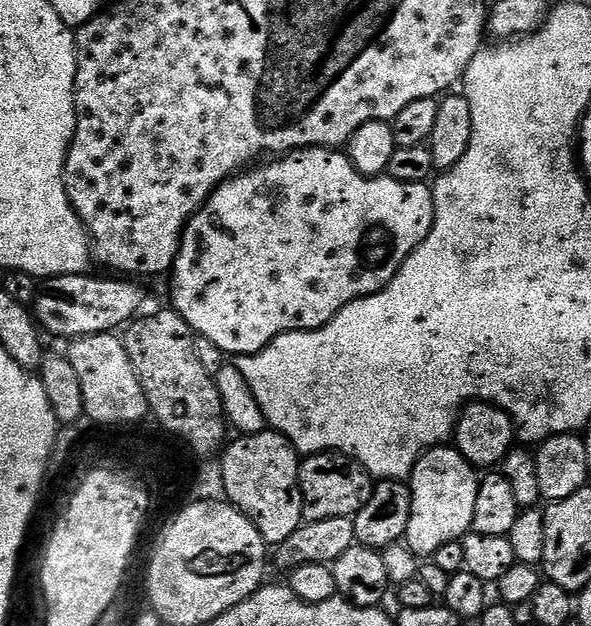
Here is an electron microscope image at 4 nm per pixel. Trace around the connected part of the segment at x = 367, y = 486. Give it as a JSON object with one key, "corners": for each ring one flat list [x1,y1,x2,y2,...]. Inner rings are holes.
{"corners":[[312,454,300,466,300,493,304,503,304,520,322,522,330,518,355,518,370,502,374,477,357,460,339,454]]}

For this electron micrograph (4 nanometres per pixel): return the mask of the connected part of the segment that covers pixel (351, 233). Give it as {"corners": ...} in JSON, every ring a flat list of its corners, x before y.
{"corners":[[298,148,294,152,277,155,269,164,241,170,235,176,229,176,223,184,212,191,207,204,189,220,180,239,180,249,172,263,171,307,191,326,193,332,202,340,214,342,214,346,224,354,252,356,261,352,274,338,287,332,310,332,329,324,336,315,350,302,361,300,380,292,396,277,400,267,410,258,412,251,430,234,434,226,434,198,432,189,427,183,398,182,393,176,364,176,348,160,343,151,334,148]]}

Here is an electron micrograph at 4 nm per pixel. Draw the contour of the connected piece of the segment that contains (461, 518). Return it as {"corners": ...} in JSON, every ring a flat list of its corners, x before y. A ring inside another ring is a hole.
{"corners":[[455,446,428,449,414,466,410,477,410,526,406,526,403,543,418,558,430,558,438,546,463,540,472,531,474,501,478,499,479,485,477,469]]}

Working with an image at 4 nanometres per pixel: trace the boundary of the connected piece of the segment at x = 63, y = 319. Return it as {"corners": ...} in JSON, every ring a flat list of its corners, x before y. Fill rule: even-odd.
{"corners":[[92,275,54,276,43,281,44,289,41,290,36,304,34,303,34,315,37,325,47,335,49,332,52,336,61,336,64,342,71,342,79,336,99,332,115,333,123,329,141,311,139,308,144,296,136,285,139,283,128,278,103,280,100,276]]}

